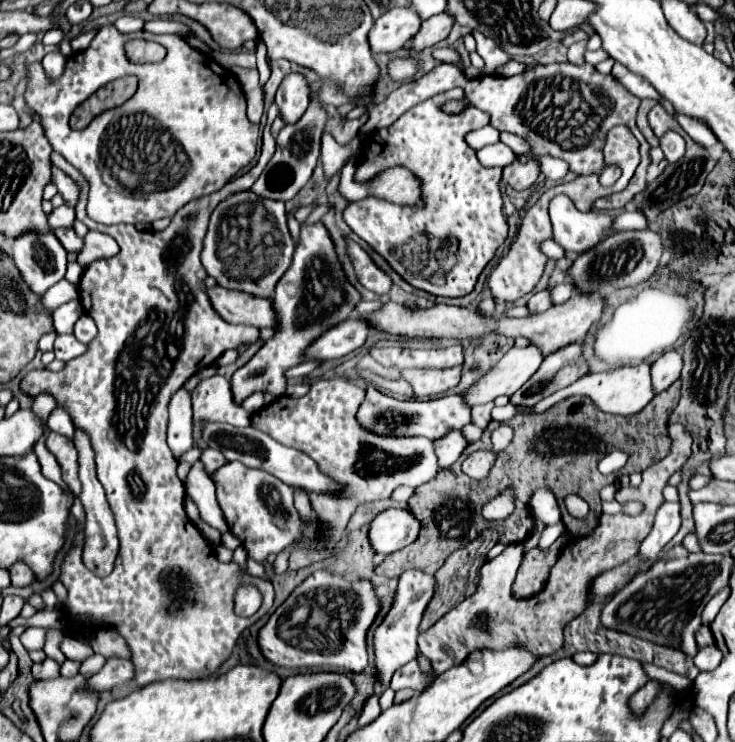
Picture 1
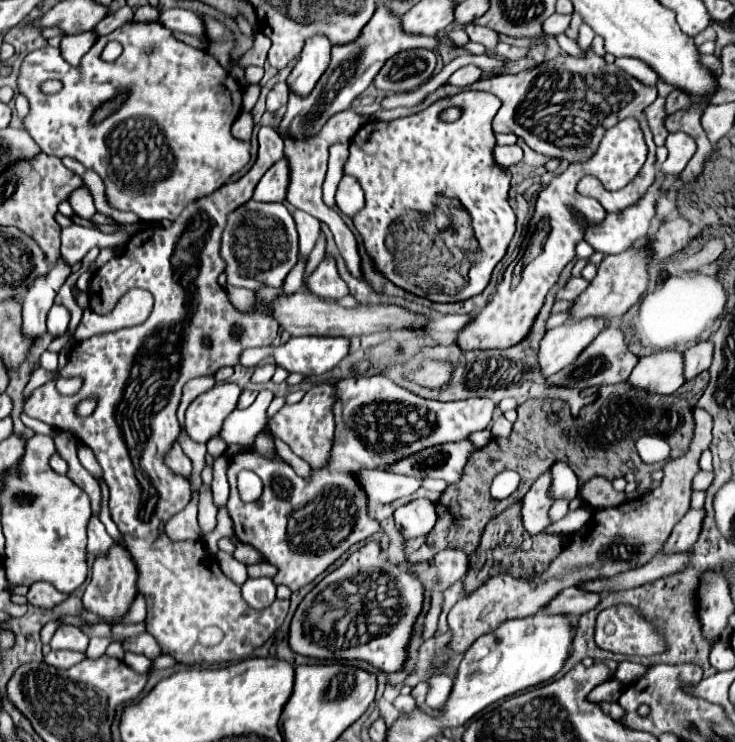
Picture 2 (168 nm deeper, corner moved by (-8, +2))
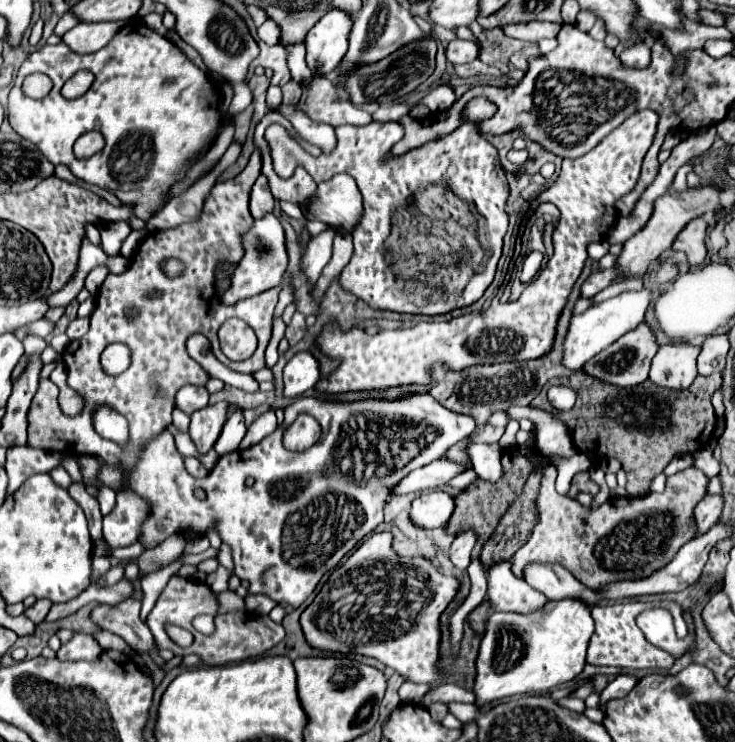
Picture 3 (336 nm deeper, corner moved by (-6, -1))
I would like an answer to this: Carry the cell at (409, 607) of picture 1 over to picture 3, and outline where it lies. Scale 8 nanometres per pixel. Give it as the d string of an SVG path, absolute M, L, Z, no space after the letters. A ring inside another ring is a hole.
M462 531L460 535L456 535L452 547L450 547L450 561L458 567L458 569L466 569L470 563L470 553L474 549L476 543L476 533L474 531Z

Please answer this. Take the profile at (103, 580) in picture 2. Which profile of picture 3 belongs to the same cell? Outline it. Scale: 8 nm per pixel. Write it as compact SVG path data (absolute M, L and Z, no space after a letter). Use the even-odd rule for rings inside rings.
M128 597L116 607L98 605L92 611L92 621L114 635L120 635L138 653L150 655L152 649L156 649L150 629L140 619L140 601L132 597Z

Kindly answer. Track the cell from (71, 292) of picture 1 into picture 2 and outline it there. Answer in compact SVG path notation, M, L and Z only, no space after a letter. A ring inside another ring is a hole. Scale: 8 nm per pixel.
M54 304L48 312L48 334L60 338L66 334L70 322L70 310L64 304Z

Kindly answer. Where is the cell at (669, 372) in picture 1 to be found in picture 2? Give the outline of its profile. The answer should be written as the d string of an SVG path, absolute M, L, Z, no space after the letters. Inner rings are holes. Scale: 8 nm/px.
M698 342L690 348L686 348L682 354L684 354L684 378L690 380L696 374L708 370L708 366L712 362L712 344Z

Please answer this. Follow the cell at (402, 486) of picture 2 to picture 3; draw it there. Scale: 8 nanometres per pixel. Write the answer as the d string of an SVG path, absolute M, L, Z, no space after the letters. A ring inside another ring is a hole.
M450 459L432 461L430 465L416 469L408 477L404 477L400 481L400 485L394 489L394 495L422 491L422 489L438 489L438 487L446 485L452 477L460 475L462 471L466 471L466 465L462 465L462 463L454 463Z

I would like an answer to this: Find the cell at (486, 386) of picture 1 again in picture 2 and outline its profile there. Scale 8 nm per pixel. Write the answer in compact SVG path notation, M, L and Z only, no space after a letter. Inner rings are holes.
M586 318L580 322L566 322L550 332L544 334L540 340L540 350L536 352L538 356L538 366L544 370L544 376L556 374L564 366L572 364L576 356L596 338L596 334L606 328L604 320L594 320Z

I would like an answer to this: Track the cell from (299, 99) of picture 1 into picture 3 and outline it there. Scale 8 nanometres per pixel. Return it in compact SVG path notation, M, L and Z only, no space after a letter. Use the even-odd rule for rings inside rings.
M330 9L306 35L306 63L316 73L328 73L346 55L354 17L342 9Z

